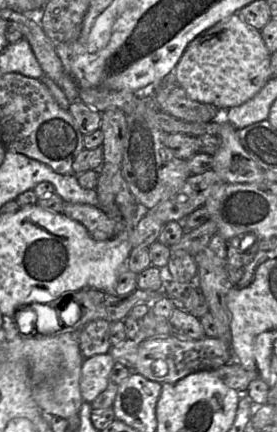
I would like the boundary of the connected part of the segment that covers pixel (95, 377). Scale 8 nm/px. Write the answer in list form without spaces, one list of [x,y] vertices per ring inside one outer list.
[[[98,354],[84,359],[79,380],[83,402],[92,403],[106,388],[114,364],[110,354]]]

